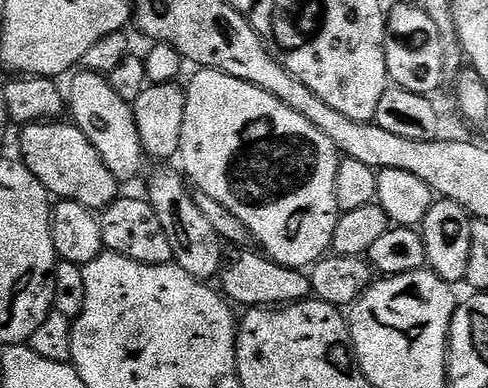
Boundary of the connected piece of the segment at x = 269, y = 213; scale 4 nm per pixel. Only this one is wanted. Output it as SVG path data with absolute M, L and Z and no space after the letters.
M198 68L194 73L197 74L190 79L189 85L184 86L185 110L183 111L183 131L181 132L181 152L179 154L179 162L181 161L182 165L180 168L183 170L184 176L194 186L197 184L204 196L215 199L215 203L223 203L223 207L227 207L227 211L231 211L231 215L235 215L235 219L239 219L239 223L243 223L243 227L247 227L250 238L261 244L260 252L270 261L274 261L276 265L282 265L285 269L308 270L332 250L337 218L342 214L340 207L335 203L335 175L342 162L335 143L331 143L331 139L327 139L327 135L323 135L323 131L319 131L319 127L307 123L307 119L303 119L303 115L299 115L297 112L291 111L291 107L279 103L279 99L275 99L275 95L271 95L243 79L235 79L218 69Z

